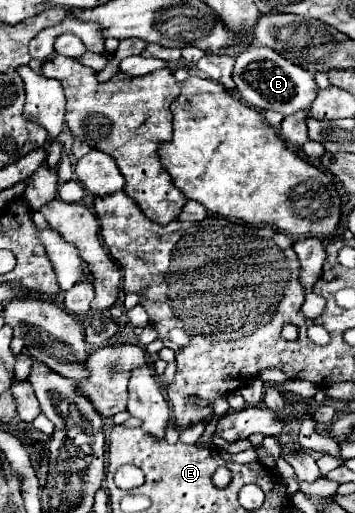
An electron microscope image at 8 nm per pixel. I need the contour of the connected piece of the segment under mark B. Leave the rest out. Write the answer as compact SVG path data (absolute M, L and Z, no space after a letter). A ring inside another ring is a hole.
M250 47L242 55L236 57L236 65L232 71L234 83L242 95L242 99L262 111L278 111L284 117L294 111L308 111L318 95L318 85L314 75L304 71L302 67L286 61L280 53L270 47Z

